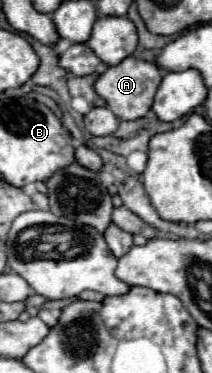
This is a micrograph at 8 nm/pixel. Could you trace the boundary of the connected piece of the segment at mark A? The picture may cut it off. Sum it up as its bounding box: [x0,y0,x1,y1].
[94,57,162,121]

